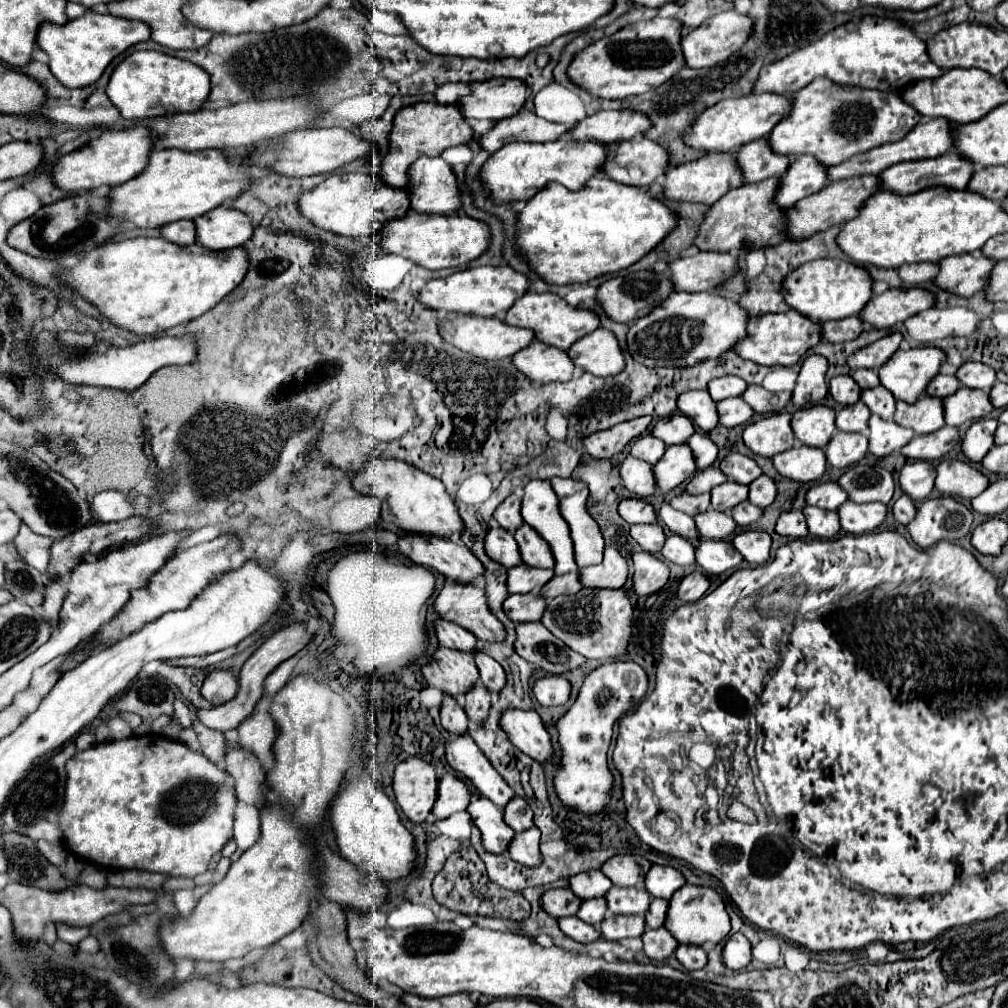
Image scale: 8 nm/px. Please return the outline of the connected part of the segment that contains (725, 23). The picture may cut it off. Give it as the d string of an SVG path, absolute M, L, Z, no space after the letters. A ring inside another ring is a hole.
M725 11L725 13L719 13L707 19L699 27L685 31L681 39L681 51L683 51L685 65L691 69L703 69L719 61L725 61L733 51L739 51L739 45L743 45L749 31L751 31L751 17L739 15L737 11Z

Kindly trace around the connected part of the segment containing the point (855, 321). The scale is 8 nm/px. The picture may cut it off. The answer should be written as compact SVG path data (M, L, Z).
M845 317L839 321L825 321L823 329L821 329L821 339L825 339L827 343L845 343L855 339L861 333L863 323L859 321L859 317Z

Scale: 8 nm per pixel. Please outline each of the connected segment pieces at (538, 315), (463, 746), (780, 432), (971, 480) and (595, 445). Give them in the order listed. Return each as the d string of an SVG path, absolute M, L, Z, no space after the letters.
M527 293L527 295L523 295L521 299L517 299L513 303L513 307L503 317L503 323L531 329L535 333L537 341L567 351L575 341L579 341L579 337L583 337L583 335L587 335L587 333L591 333L591 331L595 331L599 327L599 317L593 311L569 307L565 303L565 299L561 299L555 293L543 293L543 295L539 295L539 293Z
M467 733L449 741L445 745L445 751L447 763L455 771L463 773L479 789L479 793L491 799L497 807L503 809L503 805L507 805L507 801L515 797L513 789L503 781L503 777L495 771L491 761Z
M775 413L769 417L761 417L749 423L743 431L743 443L755 455L773 457L793 447L795 437L791 433L791 415Z
M943 459L937 467L935 491L941 495L955 495L961 499L973 499L987 489L989 481L983 473L973 469L969 463Z
M637 417L635 421L625 421L623 425L615 425L607 431L587 435L583 439L583 445L591 457L611 459L613 455L621 453L631 439L645 433L649 423L651 423L651 417Z

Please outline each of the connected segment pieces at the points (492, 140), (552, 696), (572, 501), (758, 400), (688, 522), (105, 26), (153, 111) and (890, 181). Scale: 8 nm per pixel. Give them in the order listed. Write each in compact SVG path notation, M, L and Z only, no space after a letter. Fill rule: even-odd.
M519 111L511 117L495 121L493 127L477 141L483 151L493 153L511 141L529 141L529 143L555 141L563 137L569 129L571 129L569 125L549 123L531 111Z
M547 675L547 677L541 677L535 681L533 695L545 707L563 705L571 695L571 685L567 679L559 677L559 675Z
M551 479L551 487L559 499L559 511L569 525L571 539L575 543L575 561L579 567L595 565L603 559L605 541L603 535L587 513L587 497L589 489L583 481L575 479Z
M759 385L747 387L747 391L745 391L741 397L743 397L743 401L745 401L757 415L765 415L765 413L775 411L775 407L773 407L773 393L769 393L767 389L763 389L763 387L759 387Z
M665 503L665 505L659 509L659 517L661 517L663 523L669 527L671 533L681 535L681 537L685 537L685 539L697 537L697 529L695 529L693 519L687 517L685 513L679 513L679 511L671 509L669 503Z
M87 11L81 19L67 21L67 25L43 25L39 29L37 45L49 55L51 73L71 89L81 89L93 85L105 71L105 67L121 55L131 45L149 39L149 29L141 21L127 21L119 17L111 17L109 13L99 15Z
M135 51L115 67L107 85L107 97L119 109L121 117L129 121L139 121L139 117L161 117L163 113L199 111L209 91L209 75L199 65L159 51Z
M951 149L945 155L939 155L935 159L919 159L919 161L905 161L895 163L879 173L879 189L899 193L899 195L911 195L929 187L949 187L949 189L965 189L967 181L973 175L973 165L965 161L955 149Z

